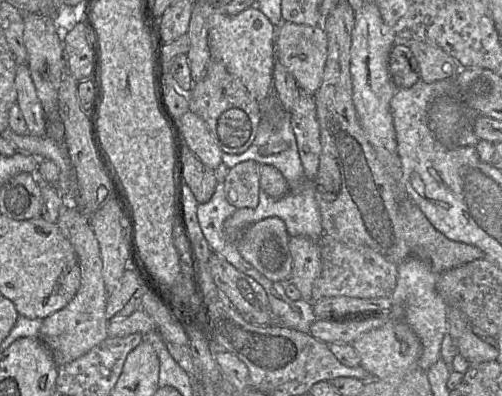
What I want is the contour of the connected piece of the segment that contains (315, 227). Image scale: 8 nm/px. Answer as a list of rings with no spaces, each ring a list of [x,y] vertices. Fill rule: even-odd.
[[[306,180],[298,191],[291,189],[278,199],[260,189],[259,203],[253,217],[254,222],[269,217],[282,219],[290,236],[305,236],[318,241],[324,234],[314,184],[310,180]]]

